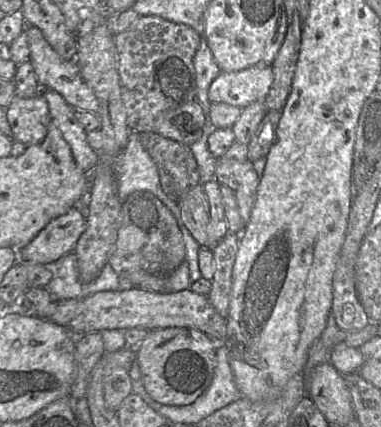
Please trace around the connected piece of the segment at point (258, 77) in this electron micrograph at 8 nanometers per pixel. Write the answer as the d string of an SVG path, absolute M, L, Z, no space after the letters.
M259 64L237 72L220 72L209 87L208 98L211 103L227 103L245 108L253 102L264 101L274 80L271 64Z

